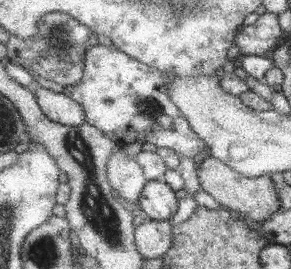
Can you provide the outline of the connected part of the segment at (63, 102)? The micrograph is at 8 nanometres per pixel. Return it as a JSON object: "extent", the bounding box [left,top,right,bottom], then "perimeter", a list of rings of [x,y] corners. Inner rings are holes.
{"extent":[35,87,87,127],"perimeter":[[[39,87],[35,92],[42,111],[52,120],[61,125],[78,127],[87,121],[86,112],[73,98],[63,92],[54,93],[50,89]]]}

